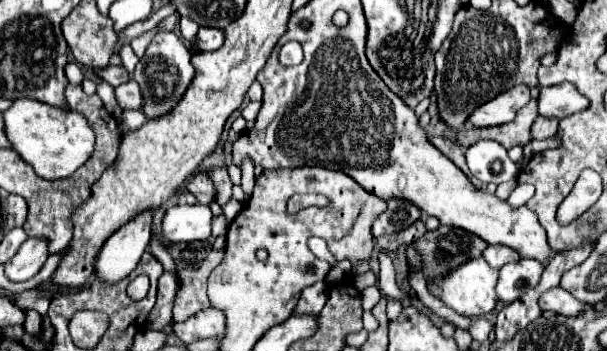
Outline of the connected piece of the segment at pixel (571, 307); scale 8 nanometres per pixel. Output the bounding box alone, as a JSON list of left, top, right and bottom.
[540,288,584,316]

